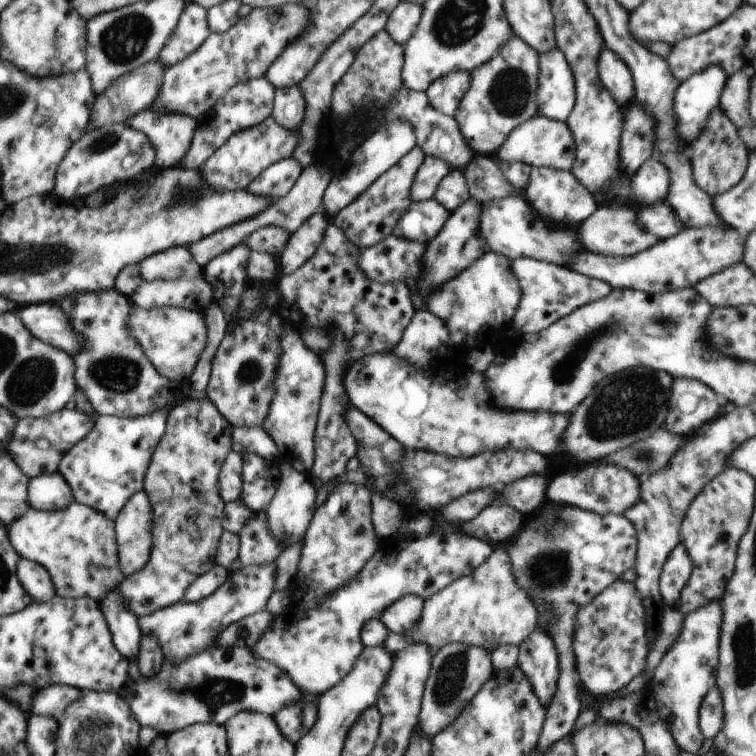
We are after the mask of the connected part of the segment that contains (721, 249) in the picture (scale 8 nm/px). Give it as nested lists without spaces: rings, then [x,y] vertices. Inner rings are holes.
[[[714,226],[694,228],[694,230],[690,228],[690,230],[678,232],[676,236],[660,240],[650,250],[644,250],[628,258],[608,258],[608,256],[596,256],[596,254],[580,250],[570,256],[568,268],[590,278],[600,278],[608,282],[612,288],[636,288],[648,294],[652,292],[664,294],[666,290],[670,290],[670,284],[672,284],[672,290],[686,288],[686,286],[690,288],[698,280],[714,272],[720,272],[722,268],[730,264],[742,262],[742,250],[744,250],[746,238],[742,238],[738,232],[728,226],[718,230]]]

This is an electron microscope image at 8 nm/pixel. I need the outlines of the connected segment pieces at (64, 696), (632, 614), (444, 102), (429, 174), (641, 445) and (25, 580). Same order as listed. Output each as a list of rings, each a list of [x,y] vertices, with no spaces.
[[[51,684],[46,688],[40,688],[40,694],[36,694],[36,702],[32,702],[32,714],[50,714],[59,718],[60,714],[80,696],[84,696],[84,690],[76,690],[72,686]]]
[[[617,579],[610,586],[601,590],[600,594],[596,594],[592,602],[588,602],[586,606],[580,606],[576,614],[576,626],[572,636],[576,670],[579,684],[583,689],[596,696],[608,696],[630,684],[645,668],[650,652],[646,637],[646,608],[642,604],[642,594],[636,592],[634,582]]]
[[[456,70],[435,80],[425,93],[434,109],[452,117],[469,86],[470,72]]]
[[[426,156],[412,184],[412,203],[432,198],[440,181],[452,170],[442,158]]]
[[[663,426],[656,434],[638,440],[632,446],[616,450],[614,454],[608,454],[606,458],[602,458],[602,462],[606,466],[614,464],[628,470],[634,476],[644,478],[648,474],[654,474],[658,468],[670,464],[670,460],[675,457],[674,452],[678,452],[692,437],[693,435],[672,434]]]
[[[21,558],[18,568],[20,581],[28,590],[28,594],[32,594],[32,598],[36,598],[38,602],[48,602],[54,596],[56,588],[47,567],[33,560]]]

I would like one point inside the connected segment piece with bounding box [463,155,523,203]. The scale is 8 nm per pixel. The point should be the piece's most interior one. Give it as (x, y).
(486, 181)

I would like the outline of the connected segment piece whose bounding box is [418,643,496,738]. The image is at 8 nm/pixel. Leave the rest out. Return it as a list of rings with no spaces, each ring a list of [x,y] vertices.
[[[452,643],[440,648],[432,660],[430,678],[424,688],[424,700],[422,700],[422,710],[418,718],[420,734],[432,738],[440,730],[444,730],[450,722],[454,722],[460,710],[466,708],[466,704],[480,692],[480,688],[492,678],[495,671],[491,661],[491,652],[484,648],[460,643]]]

